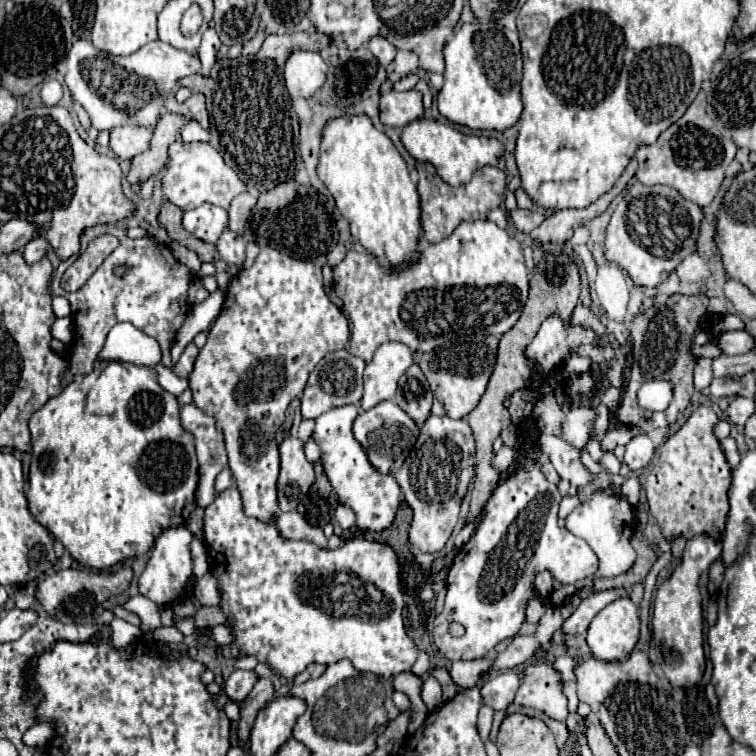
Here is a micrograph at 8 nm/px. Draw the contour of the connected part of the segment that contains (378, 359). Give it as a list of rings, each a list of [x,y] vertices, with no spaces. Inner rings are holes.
[[[384,343],[364,371],[362,409],[372,409],[378,403],[392,399],[398,389],[398,379],[414,363],[412,351],[404,343]]]

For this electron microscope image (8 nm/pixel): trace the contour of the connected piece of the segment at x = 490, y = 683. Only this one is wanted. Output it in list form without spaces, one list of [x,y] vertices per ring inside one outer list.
[[[504,671],[504,673],[498,673],[496,677],[488,677],[486,683],[482,685],[482,699],[484,699],[484,705],[490,705],[492,709],[506,709],[518,687],[520,687],[520,675],[516,671]]]

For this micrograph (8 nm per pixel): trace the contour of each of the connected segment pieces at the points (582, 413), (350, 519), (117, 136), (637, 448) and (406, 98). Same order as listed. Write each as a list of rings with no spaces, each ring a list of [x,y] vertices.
[[[572,405],[566,413],[562,439],[582,449],[590,437],[590,429],[596,423],[596,409],[590,405]]]
[[[338,507],[336,513],[334,513],[334,519],[338,521],[338,525],[346,531],[350,527],[354,527],[354,515],[352,511],[348,511],[348,507]]]
[[[120,127],[110,131],[110,147],[124,161],[132,161],[136,155],[148,151],[150,139],[152,129],[144,127]]]
[[[640,435],[636,439],[632,439],[626,445],[626,453],[624,453],[624,463],[632,469],[632,471],[640,471],[644,469],[650,459],[654,455],[654,445],[646,435]]]
[[[416,89],[398,93],[390,91],[380,97],[380,121],[388,127],[404,129],[416,119],[424,117],[422,93]]]

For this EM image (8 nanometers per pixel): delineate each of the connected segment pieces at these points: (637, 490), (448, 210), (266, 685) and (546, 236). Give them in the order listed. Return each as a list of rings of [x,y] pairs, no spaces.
[[[628,478],[621,486],[620,494],[632,505],[638,505],[642,494],[642,485],[638,478]]]
[[[416,163],[416,171],[420,175],[418,179],[418,195],[420,195],[420,241],[428,243],[440,243],[452,231],[466,219],[466,221],[478,221],[486,219],[492,209],[498,209],[504,201],[506,193],[506,173],[498,167],[482,167],[474,173],[474,177],[460,187],[452,187],[446,181],[440,179],[436,167],[432,163]]]
[[[260,677],[250,695],[244,699],[240,705],[240,729],[238,729],[238,739],[240,745],[244,745],[250,737],[250,727],[258,715],[260,709],[266,707],[266,703],[274,697],[274,685],[268,677]]]
[[[632,159],[628,163],[626,171],[622,173],[622,177],[616,181],[616,185],[608,193],[604,193],[598,201],[594,201],[592,205],[588,205],[584,209],[562,209],[562,211],[556,211],[538,229],[534,229],[530,233],[530,237],[536,239],[536,241],[540,241],[540,243],[544,243],[544,241],[564,243],[564,241],[568,241],[572,237],[572,233],[574,233],[576,227],[580,227],[586,221],[598,217],[600,213],[604,213],[604,209],[612,203],[612,199],[624,191],[624,187],[634,177],[634,173],[636,173],[636,161]]]

